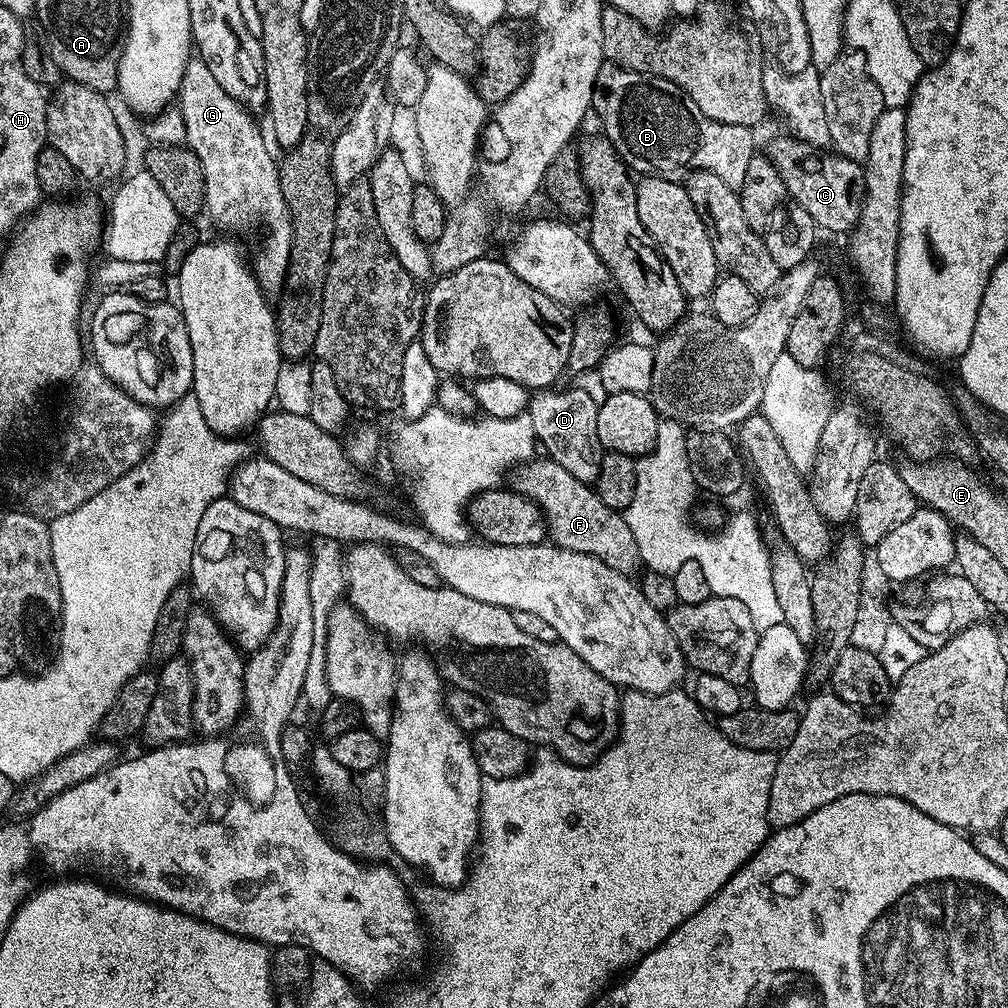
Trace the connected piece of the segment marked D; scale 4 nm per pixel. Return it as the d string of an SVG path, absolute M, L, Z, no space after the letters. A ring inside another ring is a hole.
M579 386L567 390L540 390L535 393L532 405L526 411L534 422L534 434L539 447L546 451L547 459L558 462L562 470L574 474L578 482L595 485L600 479L600 463L605 449L600 446L598 438L598 410L600 405L597 397L583 392ZM549 395L549 396L548 396Z

